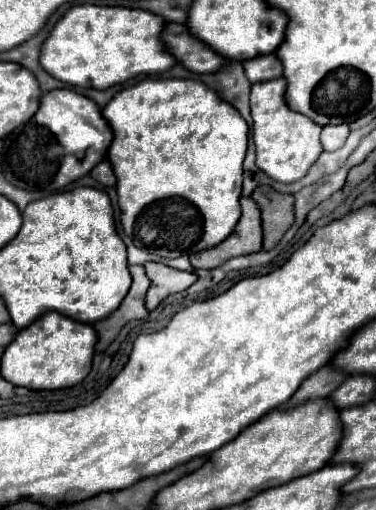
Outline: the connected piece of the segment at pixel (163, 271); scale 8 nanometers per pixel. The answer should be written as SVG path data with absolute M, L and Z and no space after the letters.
M146 262L146 276L150 278L150 288L146 294L146 308L154 310L166 296L176 294L186 290L190 284L196 282L196 274L194 272L184 272L184 270L176 270L164 264L156 264L156 262Z

